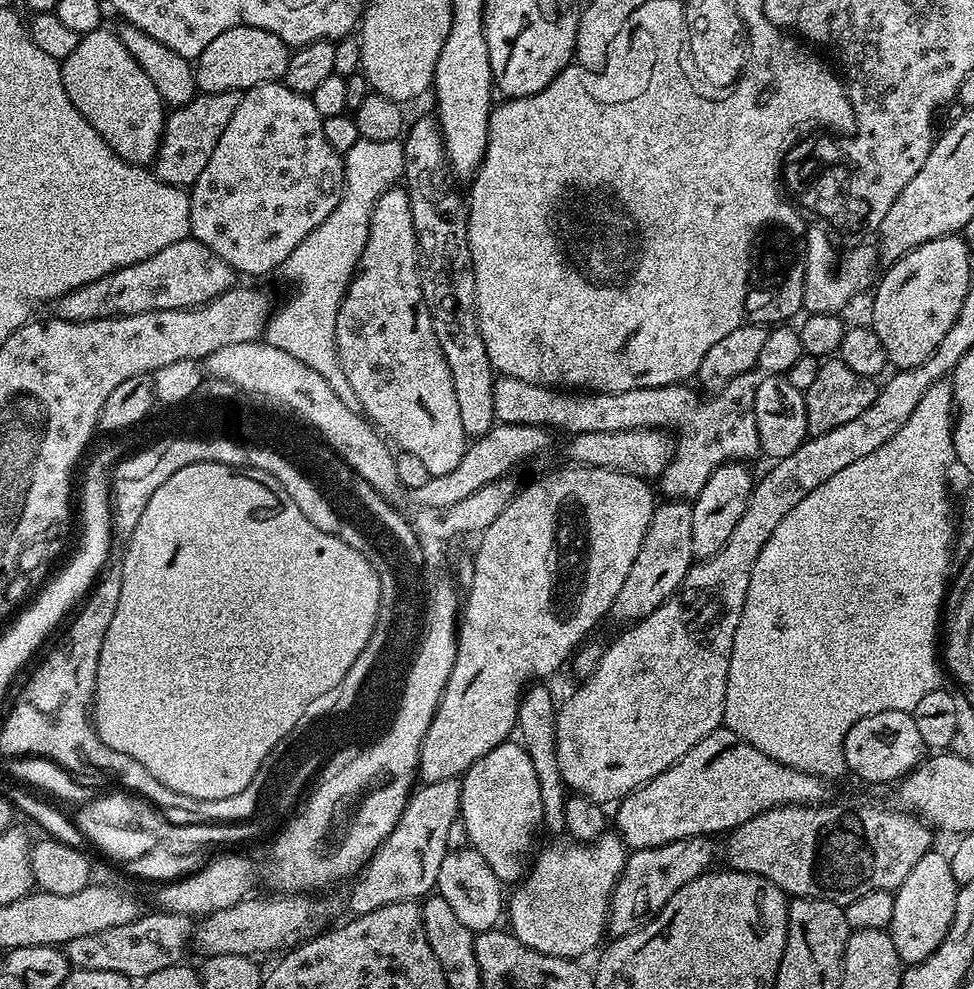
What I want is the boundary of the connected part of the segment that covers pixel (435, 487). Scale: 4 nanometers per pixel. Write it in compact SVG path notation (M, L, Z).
M493 423L487 434L475 437L465 447L462 462L458 462L458 466L454 466L450 474L429 476L422 486L407 489L406 495L413 500L416 508L454 506L454 502L462 502L462 498L486 486L486 482L499 480L500 477L509 475L515 464L524 464L527 460L542 455L551 446L552 436L553 433L549 429L538 426Z

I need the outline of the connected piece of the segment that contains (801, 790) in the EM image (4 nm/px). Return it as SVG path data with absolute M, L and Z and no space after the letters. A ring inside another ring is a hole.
M721 726L706 734L698 746L686 750L674 766L619 801L615 805L614 828L632 850L691 836L708 838L713 835L711 832L727 834L759 812L784 804L819 804L825 799L824 787L821 777L780 764Z

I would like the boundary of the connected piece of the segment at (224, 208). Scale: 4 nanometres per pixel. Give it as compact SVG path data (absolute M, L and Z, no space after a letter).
M283 82L259 84L247 89L234 110L234 118L226 125L206 170L190 189L191 239L210 246L233 271L248 276L264 276L279 269L290 253L314 230L330 218L330 210L338 206L344 193L344 158L326 142L322 130L324 117L314 110L311 96L290 90Z

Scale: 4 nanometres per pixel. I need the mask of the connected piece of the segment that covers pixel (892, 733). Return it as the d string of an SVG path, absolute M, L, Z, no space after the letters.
M882 710L878 714L870 714L854 722L854 726L850 726L846 734L844 743L844 762L847 771L853 772L858 779L865 780L868 784L899 781L925 759L925 756L922 734L918 734L918 726L912 713L902 710Z

